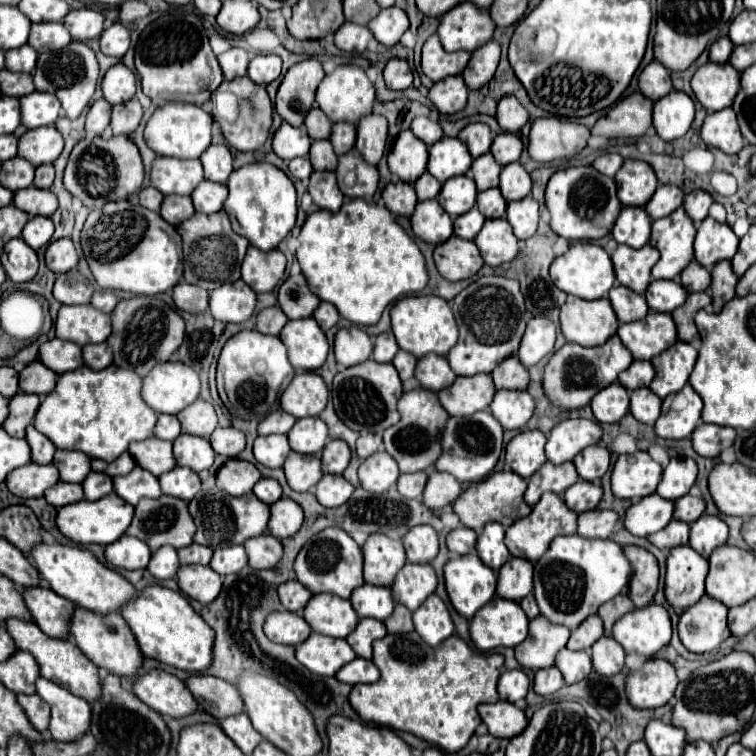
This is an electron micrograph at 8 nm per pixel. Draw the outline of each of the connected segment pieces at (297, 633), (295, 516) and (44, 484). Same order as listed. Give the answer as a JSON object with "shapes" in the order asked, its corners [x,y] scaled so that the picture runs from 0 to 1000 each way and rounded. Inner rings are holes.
{"shapes":[[[[362,808],[352,816],[349,837],[357,848],[373,851],[373,853],[394,853],[399,851],[410,837],[410,827],[386,808]]],[[[373,657],[373,660],[368,660],[368,665],[357,668],[354,702],[365,713],[386,710],[399,697],[399,689],[402,689],[399,671],[394,671],[394,665],[389,665],[386,660]]],[[[37,612],[19,620],[8,631],[8,642],[19,655],[29,660],[40,660],[40,657],[56,657],[63,644],[77,639],[77,634],[79,634],[77,620],[69,612],[66,615]]]]}

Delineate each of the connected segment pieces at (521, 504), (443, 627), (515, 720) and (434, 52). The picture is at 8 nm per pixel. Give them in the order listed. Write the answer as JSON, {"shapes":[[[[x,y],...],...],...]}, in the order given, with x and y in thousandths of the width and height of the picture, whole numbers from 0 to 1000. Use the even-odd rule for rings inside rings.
{"shapes":[[[[680,623],[651,626],[640,636],[622,642],[606,657],[606,663],[601,663],[601,676],[606,679],[611,694],[627,700],[630,705],[638,702],[638,697],[643,692],[648,692],[648,689],[659,689],[667,697],[675,697],[683,687],[690,687],[690,684],[696,684],[704,676],[704,671],[696,668],[696,663],[693,663],[693,649],[696,649],[696,634],[690,634]]],[[[571,784],[548,811],[548,829],[550,837],[558,840],[569,856],[579,856],[587,845],[593,845],[601,837],[601,824],[595,819],[595,808],[587,800],[587,795]]],[[[656,927],[656,930],[638,930],[632,933],[632,943],[646,962],[646,970],[653,975],[677,978],[690,970],[698,959],[698,951],[690,938],[685,938],[675,927]]],[[[577,44],[558,62],[558,94],[571,107],[582,107],[595,99],[608,99],[619,81],[622,81],[619,67],[603,67],[603,70],[587,67]]]]}

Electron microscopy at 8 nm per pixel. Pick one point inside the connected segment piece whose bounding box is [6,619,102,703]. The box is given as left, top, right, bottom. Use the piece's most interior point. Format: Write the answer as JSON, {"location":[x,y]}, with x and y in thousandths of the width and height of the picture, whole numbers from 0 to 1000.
{"location":[79,874]}

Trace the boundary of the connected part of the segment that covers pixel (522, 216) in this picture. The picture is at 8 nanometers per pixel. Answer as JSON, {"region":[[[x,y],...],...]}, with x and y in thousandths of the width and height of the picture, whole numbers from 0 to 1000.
{"region":[[[698,258],[688,266],[672,269],[672,295],[685,316],[701,316],[712,300],[712,266]]]}

